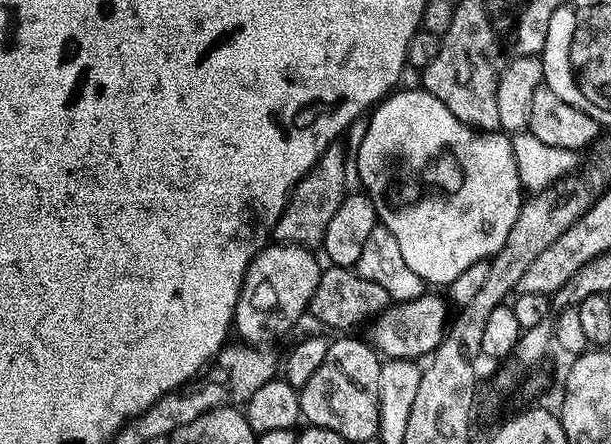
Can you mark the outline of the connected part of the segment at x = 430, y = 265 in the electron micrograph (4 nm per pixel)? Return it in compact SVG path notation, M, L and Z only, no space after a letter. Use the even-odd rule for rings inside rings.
M423 88L403 89L385 96L384 100L371 110L370 118L372 117L373 129L368 137L368 149L357 151L354 168L363 192L372 198L379 224L385 225L390 235L398 239L398 251L402 251L406 259L406 267L410 267L410 271L414 271L414 275L418 275L429 286L447 287L454 279L458 279L458 275L462 275L462 271L466 271L466 267L479 261L488 261L506 243L506 235L510 235L510 227L514 227L514 219L518 219L518 211L522 204L520 176L518 167L514 163L511 140L503 132L477 131L470 125L463 125L458 118L450 115L450 111L446 111L443 103L434 99L434 95L425 93Z

